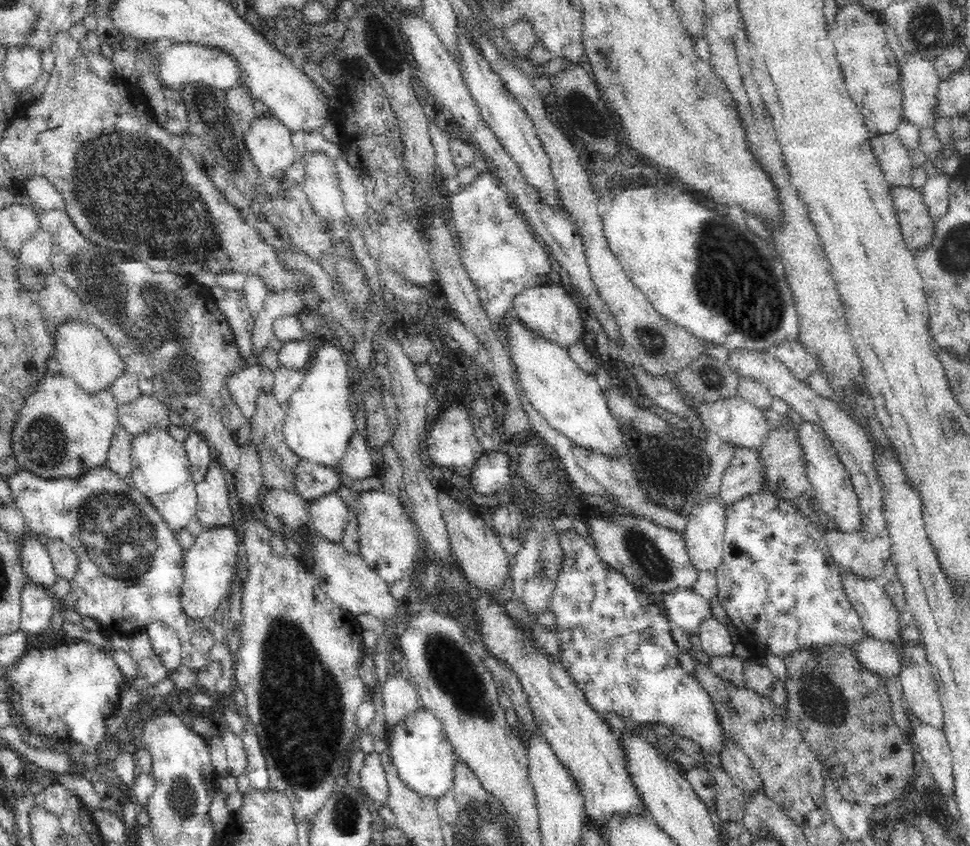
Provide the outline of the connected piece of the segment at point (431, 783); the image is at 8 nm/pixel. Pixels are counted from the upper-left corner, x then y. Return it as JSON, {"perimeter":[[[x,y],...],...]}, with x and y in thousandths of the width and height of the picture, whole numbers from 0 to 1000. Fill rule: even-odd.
{"perimeter":[[[433,837],[405,866],[400,865],[399,870],[403,896],[420,931],[448,948],[456,946],[468,929],[472,896],[452,848]]]}

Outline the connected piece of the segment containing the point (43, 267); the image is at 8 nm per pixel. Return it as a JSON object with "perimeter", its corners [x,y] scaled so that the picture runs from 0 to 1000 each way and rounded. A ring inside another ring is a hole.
{"perimeter":[[[41,270],[35,279],[32,279],[19,296],[21,312],[31,317],[35,322],[48,324],[51,307],[54,303],[54,284],[52,275]]]}

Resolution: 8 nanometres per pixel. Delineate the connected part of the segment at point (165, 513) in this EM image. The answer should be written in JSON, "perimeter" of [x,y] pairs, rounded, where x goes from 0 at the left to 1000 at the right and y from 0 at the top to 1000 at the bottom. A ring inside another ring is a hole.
{"perimeter":[[[155,507],[151,513],[139,517],[136,528],[137,553],[135,567],[148,586],[167,606],[168,613],[179,629],[193,624],[195,617],[203,610],[203,571],[198,561],[198,548],[189,524],[181,521],[173,509]]]}

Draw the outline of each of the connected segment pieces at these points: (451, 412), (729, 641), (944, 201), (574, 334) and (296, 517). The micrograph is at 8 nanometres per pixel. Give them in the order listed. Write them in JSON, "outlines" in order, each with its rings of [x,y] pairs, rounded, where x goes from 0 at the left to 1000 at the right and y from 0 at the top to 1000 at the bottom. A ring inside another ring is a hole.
{"outlines":[[[[466,478],[458,483],[449,498],[442,502],[438,521],[445,541],[446,550],[473,559],[478,565],[484,565],[490,547],[498,538],[499,532],[489,517],[487,496],[481,485],[476,479]]],[[[735,726],[720,738],[716,748],[722,766],[732,774],[732,778],[752,777],[756,774],[758,755],[753,751],[748,739],[740,735]]],[[[969,204],[965,209],[958,209],[954,219],[949,221],[956,245],[963,260],[969,261],[975,255],[979,243],[980,215],[982,208]]],[[[561,336],[557,340],[541,340],[530,351],[528,366],[542,390],[579,411],[587,411],[602,392],[600,374],[596,369],[594,357],[577,338]]],[[[276,577],[270,595],[266,595],[272,606],[280,605],[293,621],[305,628],[318,619],[315,596],[307,582],[285,577]]]]}

